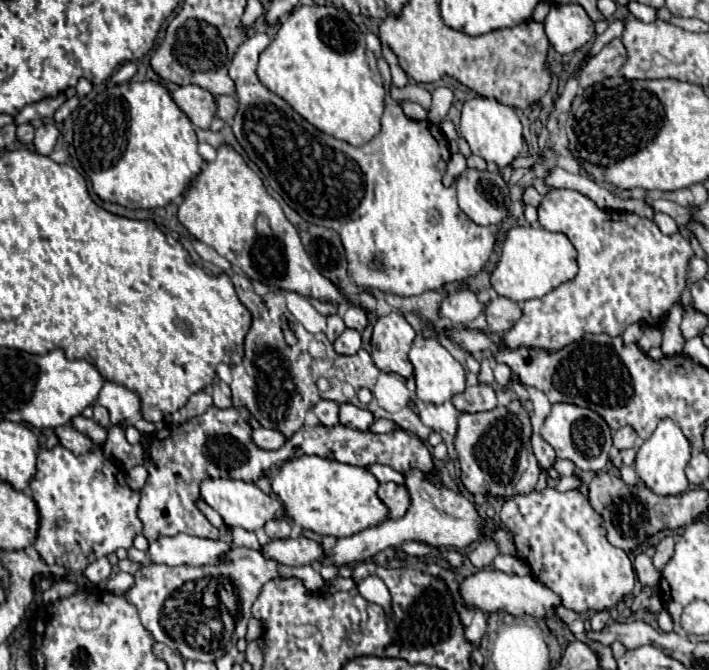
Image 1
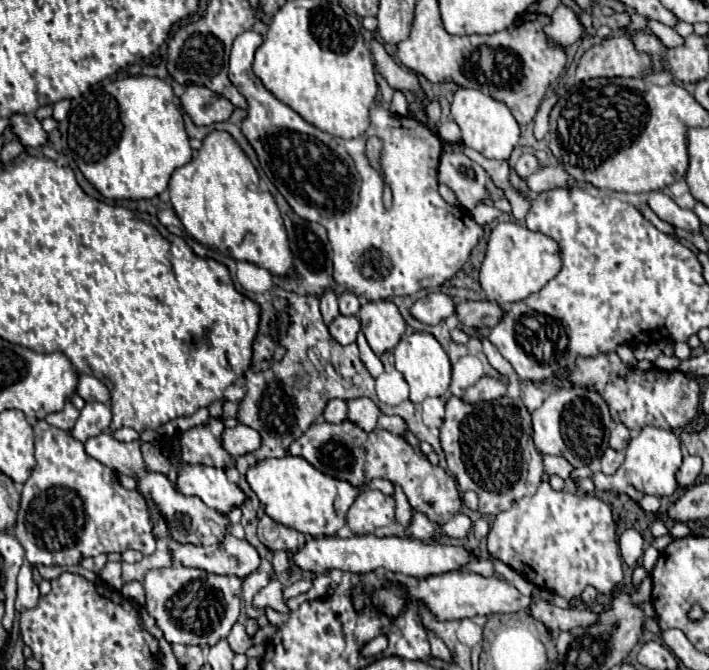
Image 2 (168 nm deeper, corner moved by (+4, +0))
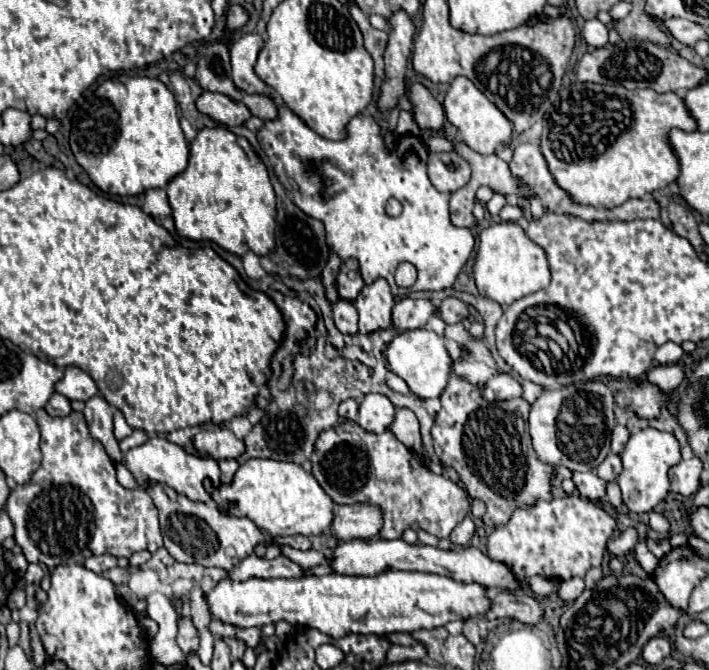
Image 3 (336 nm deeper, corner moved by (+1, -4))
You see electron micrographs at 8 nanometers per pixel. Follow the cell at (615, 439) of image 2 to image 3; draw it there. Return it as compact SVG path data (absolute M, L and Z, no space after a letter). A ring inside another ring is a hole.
M617 424L615 430L613 430L613 436L611 436L611 450L615 454L621 454L623 448L625 448L625 444L627 444L627 440L629 440L629 430L625 426Z

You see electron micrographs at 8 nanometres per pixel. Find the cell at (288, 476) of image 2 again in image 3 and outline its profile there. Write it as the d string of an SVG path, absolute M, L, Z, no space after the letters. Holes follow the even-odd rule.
M247 460L237 472L231 486L221 484L219 490L213 490L207 484L211 498L219 504L235 502L233 508L227 508L227 514L247 516L261 530L267 530L273 536L319 536L333 524L335 502L327 496L315 476L303 470L295 462L277 462L277 460Z

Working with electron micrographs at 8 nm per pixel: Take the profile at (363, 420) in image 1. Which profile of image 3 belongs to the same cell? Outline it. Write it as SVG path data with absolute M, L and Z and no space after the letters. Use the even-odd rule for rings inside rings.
M367 394L359 404L357 424L367 432L385 432L393 422L395 408L393 404L379 394Z

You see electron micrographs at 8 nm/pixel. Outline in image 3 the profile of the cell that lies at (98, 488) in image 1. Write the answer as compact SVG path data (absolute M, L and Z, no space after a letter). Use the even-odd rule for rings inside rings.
M39 410L35 420L41 430L41 466L29 484L21 484L11 492L5 504L5 510L15 526L15 542L23 548L27 562L55 568L59 564L81 564L89 558L89 552L93 556L111 554L117 558L129 558L141 550L149 550L153 554L159 546L163 546L159 516L151 498L143 488L127 490L117 482L113 460L103 452L103 446L97 440L91 440L81 412L71 412L71 416L65 418L51 418L45 410Z

